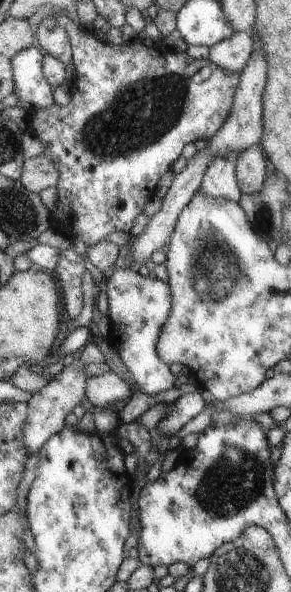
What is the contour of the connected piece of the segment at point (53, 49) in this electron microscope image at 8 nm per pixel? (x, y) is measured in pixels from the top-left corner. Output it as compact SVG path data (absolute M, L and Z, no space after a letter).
M44 17L37 23L38 45L44 54L61 60L64 65L72 63L72 45L65 29L56 24L51 17Z

